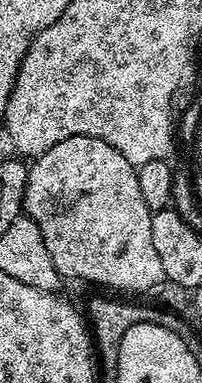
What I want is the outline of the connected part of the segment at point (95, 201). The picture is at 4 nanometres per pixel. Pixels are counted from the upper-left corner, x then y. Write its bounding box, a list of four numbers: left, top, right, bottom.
[23,137,164,293]

